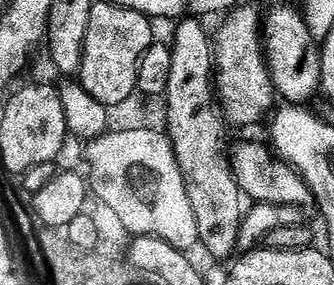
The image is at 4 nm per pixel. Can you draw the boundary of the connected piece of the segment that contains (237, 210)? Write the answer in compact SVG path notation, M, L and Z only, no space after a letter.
M184 17L175 24L176 36L170 42L172 52L172 64L170 65L170 77L168 87L164 90L163 97L168 110L168 126L166 134L172 142L173 155L177 161L177 167L184 178L184 184L188 189L190 205L194 209L194 217L197 221L199 242L212 255L228 255L232 250L237 250L240 234L240 226L246 214L246 196L236 184L233 164L230 155L224 152L224 127L226 120L218 110L217 100L214 98L214 43L204 32L204 27L199 18Z

